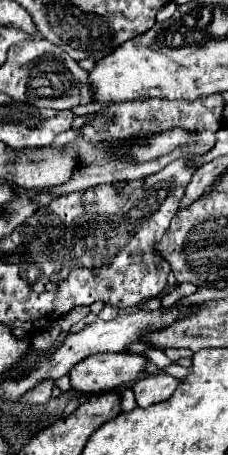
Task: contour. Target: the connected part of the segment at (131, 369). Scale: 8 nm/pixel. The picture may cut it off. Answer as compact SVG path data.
M98 353L98 357L88 357L86 361L80 361L74 365L74 369L68 373L72 389L80 393L104 393L114 391L122 385L132 385L138 377L144 377L144 363L148 359L136 353Z

